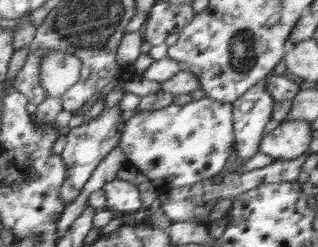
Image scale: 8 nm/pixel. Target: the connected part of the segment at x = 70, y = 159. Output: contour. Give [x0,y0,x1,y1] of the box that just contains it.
[60,104,123,207]

